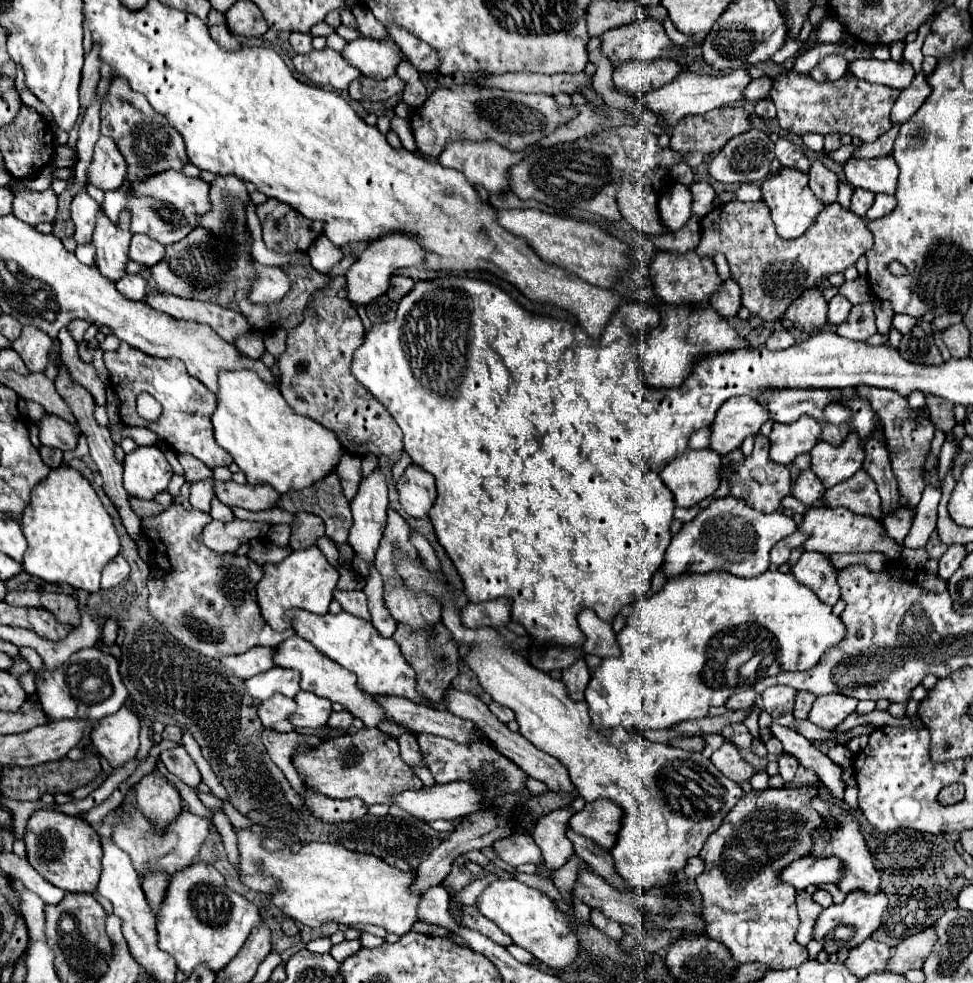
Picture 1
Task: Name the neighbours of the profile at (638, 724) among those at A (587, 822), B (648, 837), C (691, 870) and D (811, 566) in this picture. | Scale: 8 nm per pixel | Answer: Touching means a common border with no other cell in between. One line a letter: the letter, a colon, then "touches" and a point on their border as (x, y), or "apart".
A: apart
B: touches (590, 718)
C: apart
D: touches (810, 589)

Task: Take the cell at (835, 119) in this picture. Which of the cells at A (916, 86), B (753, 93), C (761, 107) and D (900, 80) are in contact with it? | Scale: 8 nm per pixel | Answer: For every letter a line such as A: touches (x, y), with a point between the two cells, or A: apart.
A: touches (891, 109)
B: touches (770, 87)
C: touches (774, 105)
D: touches (877, 83)

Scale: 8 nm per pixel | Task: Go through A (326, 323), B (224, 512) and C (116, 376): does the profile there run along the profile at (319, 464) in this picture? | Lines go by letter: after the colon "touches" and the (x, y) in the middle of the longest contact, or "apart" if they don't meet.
A: touches (312, 419)
B: apart
C: touches (213, 431)

